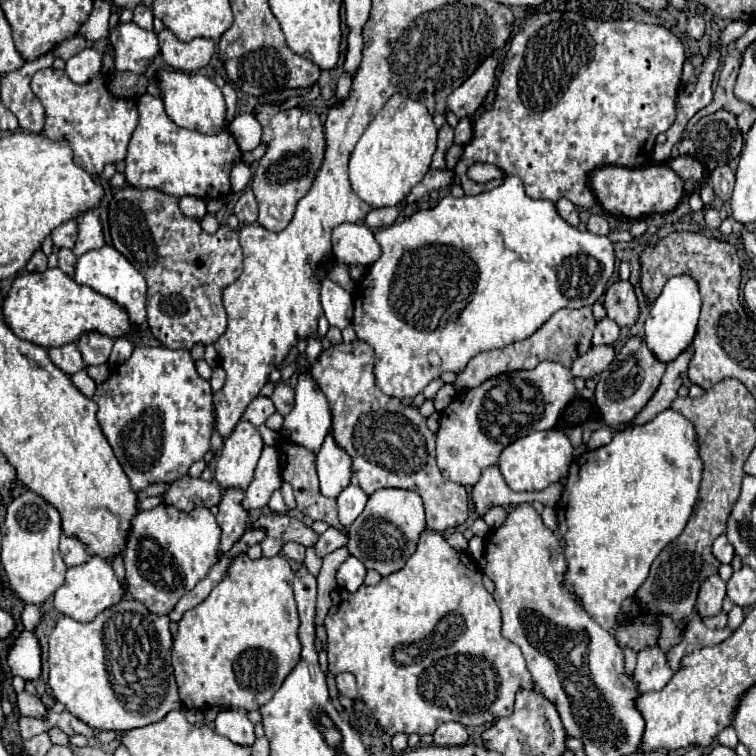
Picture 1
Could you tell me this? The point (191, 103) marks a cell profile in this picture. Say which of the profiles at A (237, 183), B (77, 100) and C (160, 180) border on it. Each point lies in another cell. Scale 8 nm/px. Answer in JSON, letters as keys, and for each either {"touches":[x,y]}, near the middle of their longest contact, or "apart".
{"A":"apart","B":"apart","C":{"touches":[185,127]}}

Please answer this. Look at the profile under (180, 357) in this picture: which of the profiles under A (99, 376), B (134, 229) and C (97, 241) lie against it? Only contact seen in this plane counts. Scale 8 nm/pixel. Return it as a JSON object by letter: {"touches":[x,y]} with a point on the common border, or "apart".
{"A":{"touches":[106,380]},"B":{"touches":[175,348]},"C":"apart"}

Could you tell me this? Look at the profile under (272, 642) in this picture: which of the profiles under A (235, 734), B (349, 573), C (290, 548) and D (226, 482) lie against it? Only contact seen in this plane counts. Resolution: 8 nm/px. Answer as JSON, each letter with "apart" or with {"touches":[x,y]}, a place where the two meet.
{"A":{"touches":[238,708]},"B":"apart","C":{"touches":[288,558]},"D":"apart"}

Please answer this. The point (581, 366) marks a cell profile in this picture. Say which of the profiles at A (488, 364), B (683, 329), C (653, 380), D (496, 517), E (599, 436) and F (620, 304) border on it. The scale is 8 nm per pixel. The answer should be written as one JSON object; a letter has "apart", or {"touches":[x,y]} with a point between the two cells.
{"A":{"touches":[580,354]},"B":"apart","C":{"touches":[611,363]},"D":"apart","E":"apart","F":"apart"}

